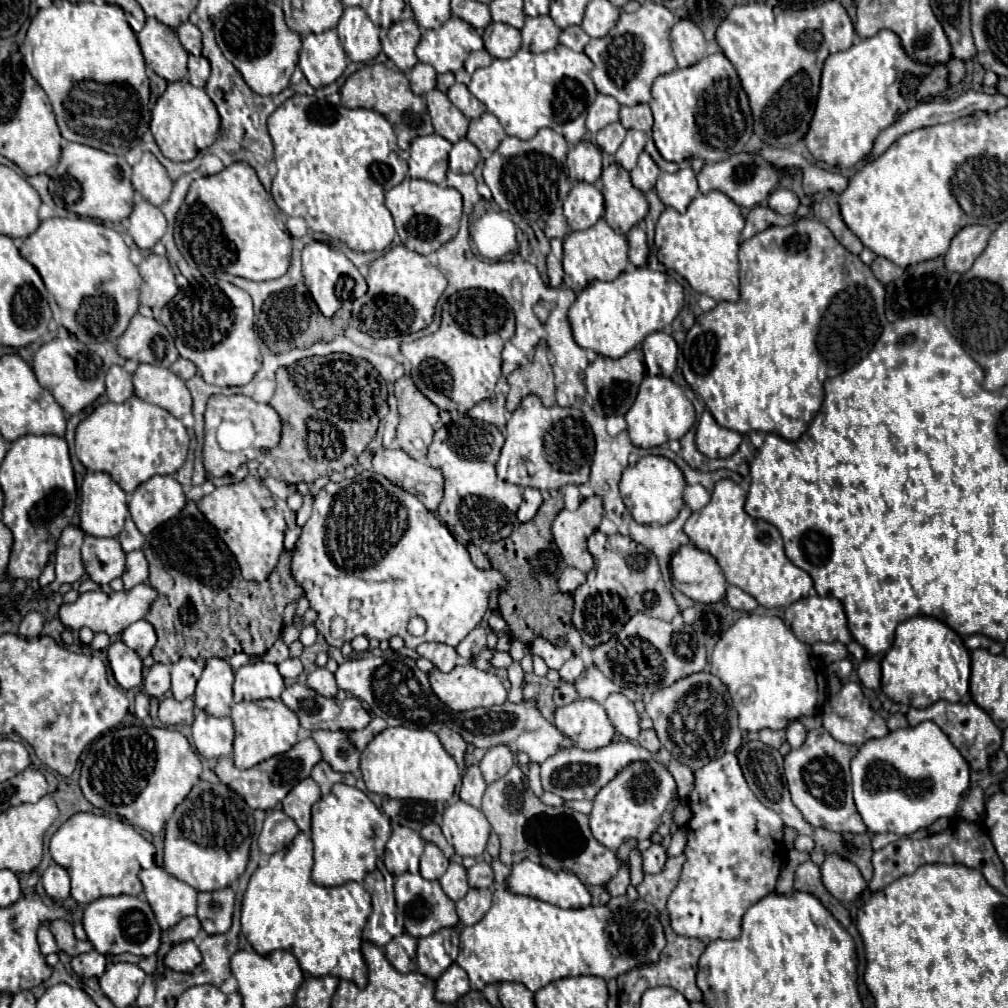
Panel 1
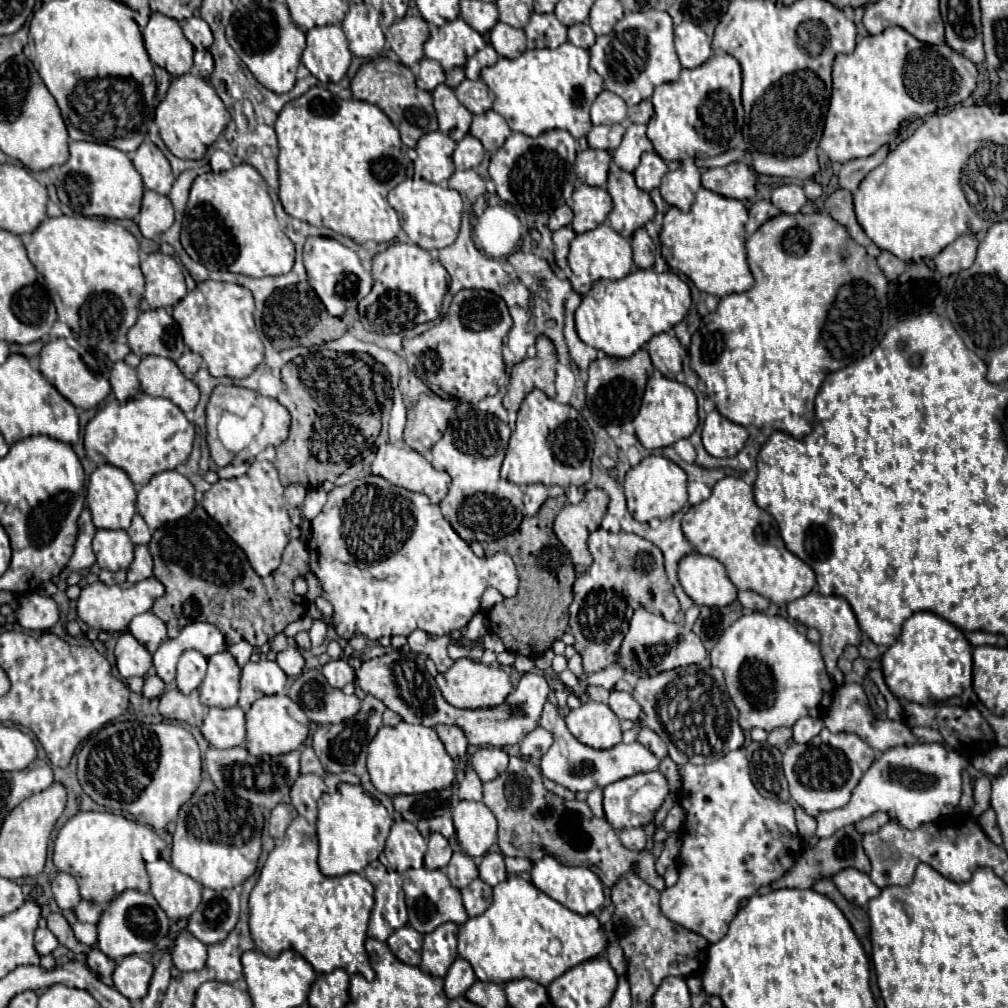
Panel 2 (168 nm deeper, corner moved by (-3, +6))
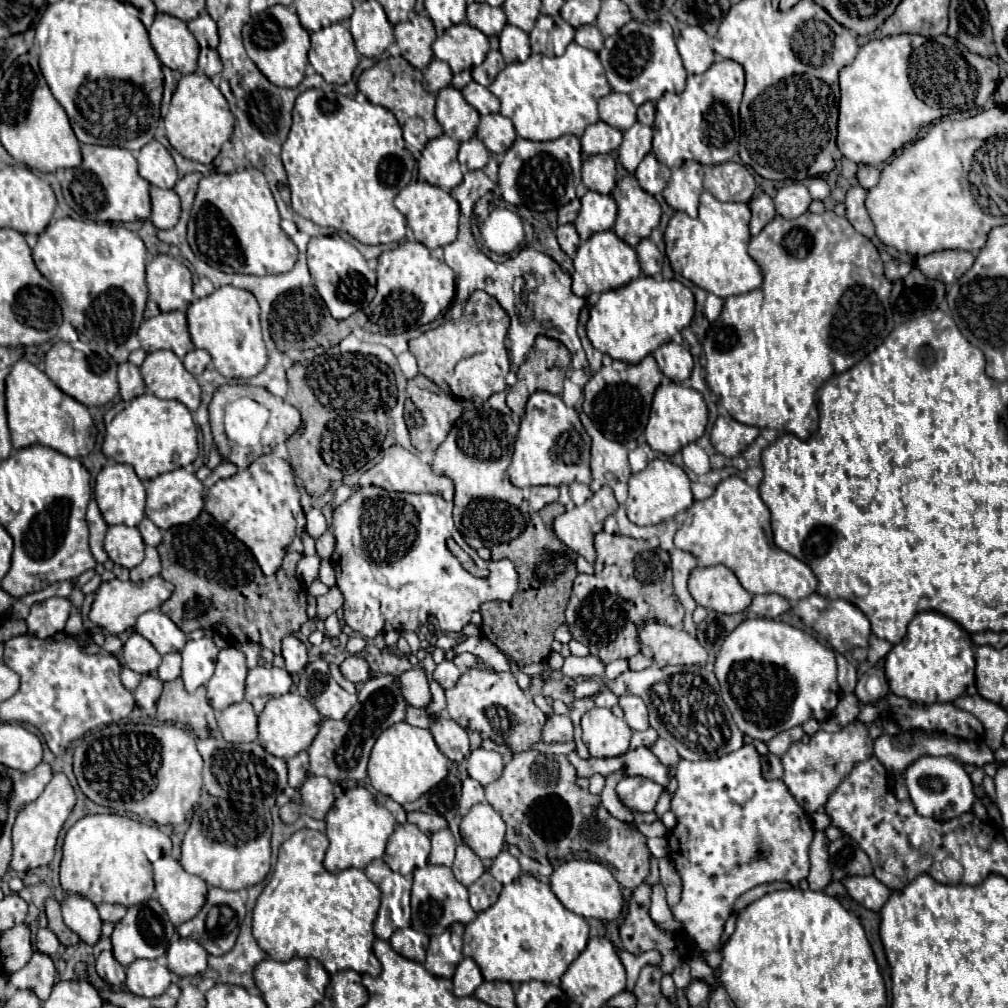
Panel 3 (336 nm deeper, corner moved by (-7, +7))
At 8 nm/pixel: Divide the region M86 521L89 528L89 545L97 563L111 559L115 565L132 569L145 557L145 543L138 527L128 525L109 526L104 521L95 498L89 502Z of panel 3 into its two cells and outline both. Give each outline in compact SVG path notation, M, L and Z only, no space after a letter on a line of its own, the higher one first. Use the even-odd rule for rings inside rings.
M91 498L89 502L86 521L89 528L89 545L92 555L97 563L104 564L109 558L103 545L109 525L104 521L95 498Z
M109 526L103 545L109 559L125 569L140 565L145 557L145 543L137 526Z

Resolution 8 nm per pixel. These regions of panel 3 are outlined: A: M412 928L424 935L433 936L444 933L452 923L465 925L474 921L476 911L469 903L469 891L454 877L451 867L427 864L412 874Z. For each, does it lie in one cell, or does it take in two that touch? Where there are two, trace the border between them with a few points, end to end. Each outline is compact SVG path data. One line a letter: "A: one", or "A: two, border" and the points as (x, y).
A: one

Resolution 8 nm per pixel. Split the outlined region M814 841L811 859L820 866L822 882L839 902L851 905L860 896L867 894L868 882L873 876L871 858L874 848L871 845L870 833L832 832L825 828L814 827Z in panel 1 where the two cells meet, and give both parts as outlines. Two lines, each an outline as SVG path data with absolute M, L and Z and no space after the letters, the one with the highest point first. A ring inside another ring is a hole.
M814 827L814 841L811 859L817 866L822 866L827 853L837 854L859 868L863 879L868 883L873 876L871 858L874 848L870 833L832 832L825 828Z
M827 853L820 870L823 885L843 905L851 905L867 894L868 883L859 868L849 860Z

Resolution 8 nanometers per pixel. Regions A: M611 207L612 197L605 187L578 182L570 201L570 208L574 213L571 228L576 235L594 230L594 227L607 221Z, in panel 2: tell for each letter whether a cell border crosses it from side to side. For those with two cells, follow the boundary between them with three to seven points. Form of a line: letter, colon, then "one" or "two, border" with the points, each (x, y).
A: one

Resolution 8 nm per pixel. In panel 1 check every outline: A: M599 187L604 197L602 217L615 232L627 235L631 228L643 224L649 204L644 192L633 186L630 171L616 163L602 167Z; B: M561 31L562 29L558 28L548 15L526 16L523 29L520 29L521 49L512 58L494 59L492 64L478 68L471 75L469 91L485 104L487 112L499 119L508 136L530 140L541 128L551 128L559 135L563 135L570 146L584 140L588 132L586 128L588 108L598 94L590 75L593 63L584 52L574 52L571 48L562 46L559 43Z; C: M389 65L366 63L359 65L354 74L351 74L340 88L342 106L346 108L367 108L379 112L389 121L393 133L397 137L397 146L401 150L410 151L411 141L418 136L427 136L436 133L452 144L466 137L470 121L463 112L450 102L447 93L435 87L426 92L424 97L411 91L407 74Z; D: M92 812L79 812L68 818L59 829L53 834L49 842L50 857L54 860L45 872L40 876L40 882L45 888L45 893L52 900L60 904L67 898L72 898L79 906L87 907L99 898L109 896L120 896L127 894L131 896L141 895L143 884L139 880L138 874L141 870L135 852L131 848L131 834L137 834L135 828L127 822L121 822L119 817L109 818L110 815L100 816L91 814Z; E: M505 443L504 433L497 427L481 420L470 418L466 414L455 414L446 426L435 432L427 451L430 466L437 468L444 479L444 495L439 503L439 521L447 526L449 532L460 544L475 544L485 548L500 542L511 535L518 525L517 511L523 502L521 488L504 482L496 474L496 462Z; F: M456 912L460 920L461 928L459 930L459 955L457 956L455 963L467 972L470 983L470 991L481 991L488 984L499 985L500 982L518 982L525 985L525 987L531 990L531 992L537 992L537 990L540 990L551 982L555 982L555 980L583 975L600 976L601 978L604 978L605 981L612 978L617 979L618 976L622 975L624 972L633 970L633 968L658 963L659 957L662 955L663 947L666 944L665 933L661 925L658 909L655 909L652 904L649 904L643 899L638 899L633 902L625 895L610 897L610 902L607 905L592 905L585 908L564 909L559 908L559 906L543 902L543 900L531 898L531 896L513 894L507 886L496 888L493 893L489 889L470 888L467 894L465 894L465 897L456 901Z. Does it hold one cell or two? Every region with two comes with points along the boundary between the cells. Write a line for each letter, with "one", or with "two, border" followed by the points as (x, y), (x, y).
A: one
B: two, border (560, 43), (551, 49), (540, 52), (533, 52), (521, 47)
C: two, border (424, 97), (423, 99), (434, 132)
D: two, border (54, 864), (60, 865), (67, 872), (70, 897)
E: one
F: two, border (492, 893), (488, 910), (475, 923), (461, 926)

